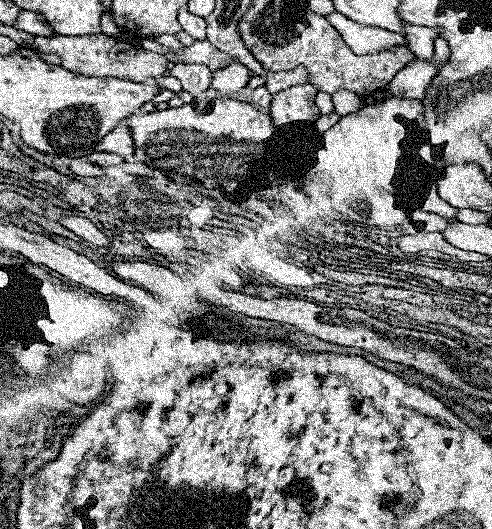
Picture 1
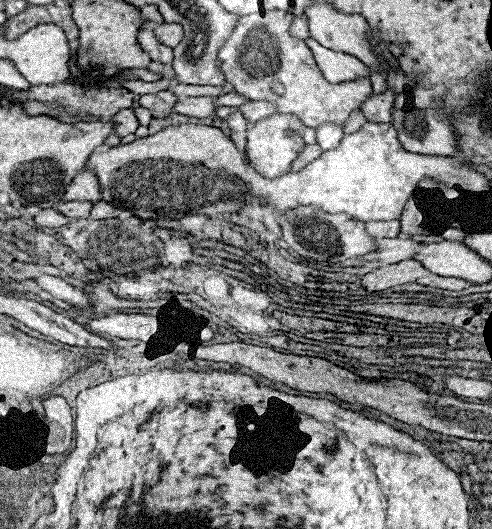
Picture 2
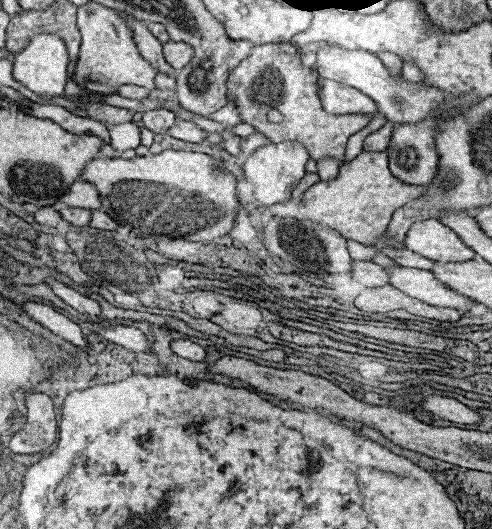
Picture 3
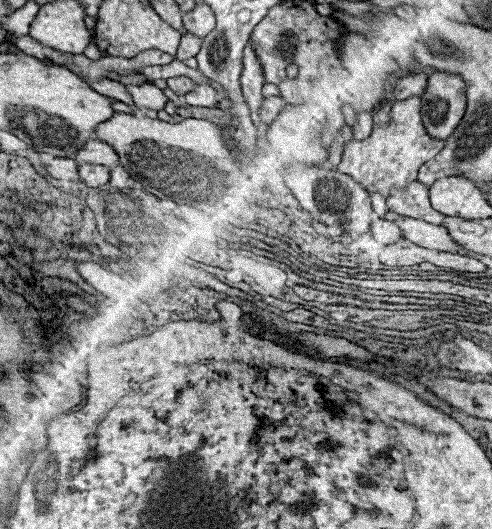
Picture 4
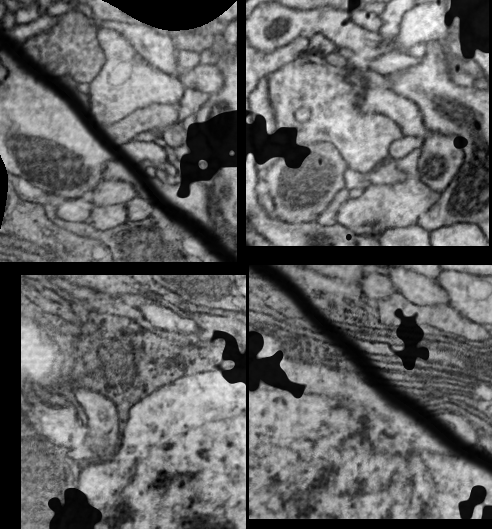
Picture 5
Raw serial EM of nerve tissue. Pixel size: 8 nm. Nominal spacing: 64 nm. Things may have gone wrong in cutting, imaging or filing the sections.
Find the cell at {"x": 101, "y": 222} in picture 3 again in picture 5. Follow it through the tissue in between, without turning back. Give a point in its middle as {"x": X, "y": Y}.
{"x": 138, "y": 211}

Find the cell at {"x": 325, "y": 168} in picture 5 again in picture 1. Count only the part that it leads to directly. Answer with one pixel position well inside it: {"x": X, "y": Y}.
{"x": 292, "y": 111}

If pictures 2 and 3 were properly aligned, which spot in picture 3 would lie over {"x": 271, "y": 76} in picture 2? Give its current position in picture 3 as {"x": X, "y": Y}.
{"x": 272, "y": 108}

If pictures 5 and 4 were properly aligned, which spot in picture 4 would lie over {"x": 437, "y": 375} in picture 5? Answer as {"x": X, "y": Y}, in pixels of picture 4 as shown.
{"x": 440, "y": 302}

